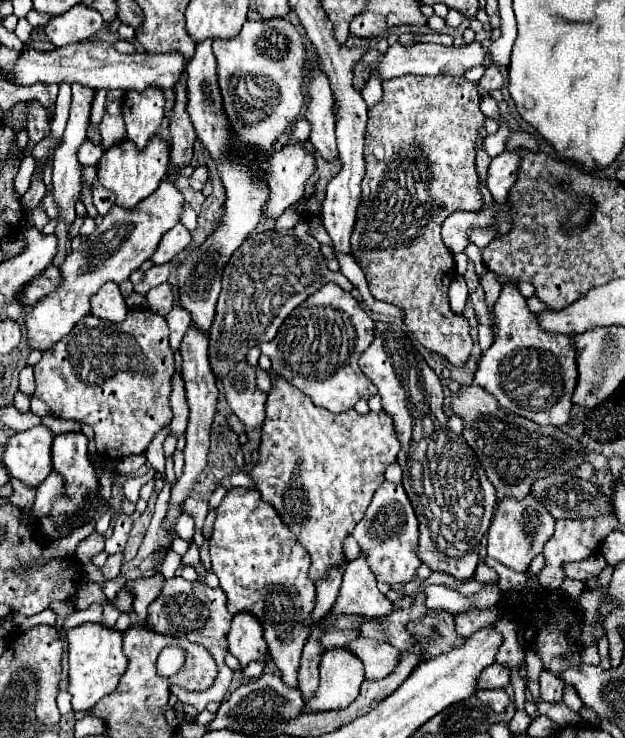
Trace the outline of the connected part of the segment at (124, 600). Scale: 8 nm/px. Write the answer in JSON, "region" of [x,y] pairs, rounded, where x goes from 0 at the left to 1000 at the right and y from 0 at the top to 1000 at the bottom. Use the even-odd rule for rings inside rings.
{"region":[[[195,795],[186,804],[186,809],[176,814],[176,820],[182,820],[192,831],[211,831],[214,828],[214,822],[211,822],[211,804],[202,795]]]}

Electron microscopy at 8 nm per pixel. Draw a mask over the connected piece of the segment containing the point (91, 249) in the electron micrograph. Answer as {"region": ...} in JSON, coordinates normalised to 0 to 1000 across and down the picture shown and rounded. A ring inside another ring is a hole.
{"region":[[[262,243],[256,253],[240,267],[224,272],[214,283],[182,278],[166,291],[163,302],[154,305],[154,310],[141,318],[141,324],[131,327],[125,337],[106,346],[102,356],[93,362],[99,370],[99,383],[93,386],[93,392],[77,397],[51,416],[48,424],[42,424],[42,470],[48,476],[77,476],[102,454],[109,454],[118,440],[144,424],[144,400],[150,400],[170,381],[202,381],[211,367],[218,367],[230,354],[243,348],[259,318],[285,302],[291,275],[294,267],[285,253]]]}

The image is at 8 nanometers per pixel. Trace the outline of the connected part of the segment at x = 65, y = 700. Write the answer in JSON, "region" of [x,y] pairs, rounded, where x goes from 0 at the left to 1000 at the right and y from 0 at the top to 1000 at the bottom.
{"region":[[[99,923],[96,925],[96,939],[93,939],[93,961],[96,961],[99,969],[115,963],[115,958],[112,958],[112,942],[106,939],[106,934],[109,934],[109,923]]]}

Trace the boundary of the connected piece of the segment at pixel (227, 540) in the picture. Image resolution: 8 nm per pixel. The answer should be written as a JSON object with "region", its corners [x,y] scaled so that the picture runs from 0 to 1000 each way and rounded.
{"region":[[[378,660],[362,668],[355,682],[346,687],[346,706],[336,725],[336,757],[339,774],[352,785],[352,795],[365,809],[365,828],[368,833],[400,831],[406,833],[422,855],[422,866],[432,882],[432,893],[442,898],[448,917],[464,931],[480,931],[477,925],[477,907],[480,907],[480,888],[483,877],[496,860],[502,847],[499,828],[506,820],[506,795],[502,787],[493,782],[496,755],[490,744],[480,738],[474,725],[464,720],[461,711],[448,703],[435,684],[426,684],[410,663]]]}

